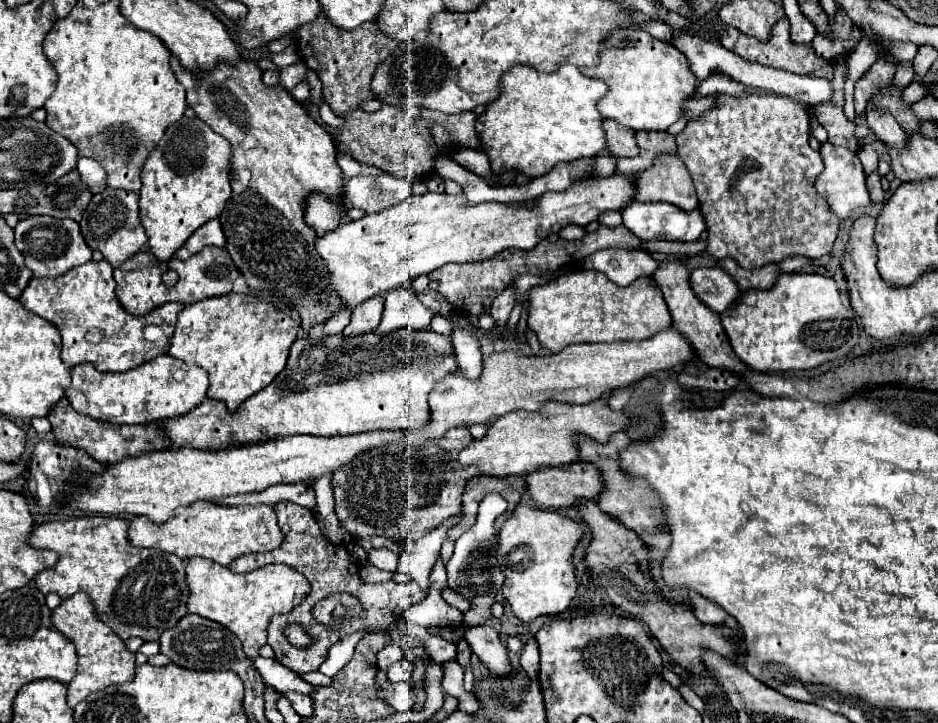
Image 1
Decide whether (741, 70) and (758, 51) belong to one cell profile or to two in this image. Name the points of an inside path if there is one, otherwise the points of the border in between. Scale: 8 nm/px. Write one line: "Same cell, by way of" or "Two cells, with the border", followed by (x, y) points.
Two cells, with the border (719, 42), (726, 49), (739, 55), (746, 61), (765, 65), (766, 67), (783, 69), (796, 75), (810, 74)

